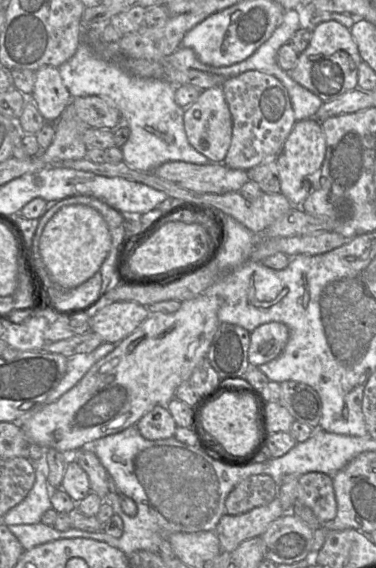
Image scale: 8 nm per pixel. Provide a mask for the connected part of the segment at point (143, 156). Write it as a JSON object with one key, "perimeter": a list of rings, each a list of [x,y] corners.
{"perimeter":[[[82,41],[76,53],[58,67],[63,84],[72,99],[76,97],[100,96],[112,103],[122,119],[128,122],[130,135],[121,147],[123,162],[141,172],[153,172],[169,161],[182,161],[206,165],[210,161],[196,151],[188,142],[184,129],[185,109],[175,102],[175,87],[172,84],[150,78],[140,78],[125,72],[115,64],[96,56]]]}

